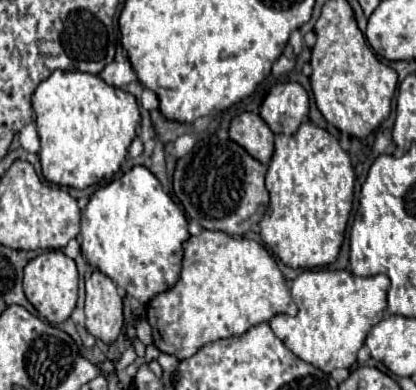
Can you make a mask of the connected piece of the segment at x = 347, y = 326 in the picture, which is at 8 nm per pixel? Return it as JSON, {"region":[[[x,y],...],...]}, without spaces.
{"region":[[[302,270],[291,286],[291,296],[299,306],[299,314],[279,314],[269,322],[269,326],[277,338],[303,362],[325,372],[349,368],[357,362],[357,352],[365,344],[369,330],[385,314],[387,290],[389,278],[385,274],[359,278],[349,270]]]}

